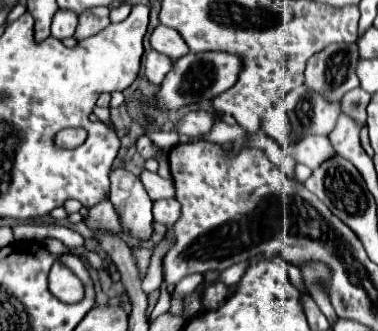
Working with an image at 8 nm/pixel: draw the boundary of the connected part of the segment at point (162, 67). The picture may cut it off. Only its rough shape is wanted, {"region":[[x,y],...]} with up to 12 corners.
{"region":[[150,51],[146,55],[144,75],[160,87],[172,67],[172,59]]}

